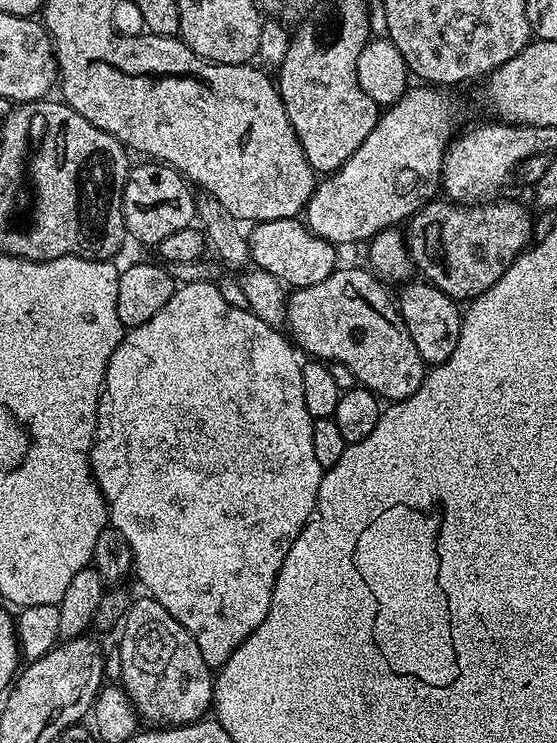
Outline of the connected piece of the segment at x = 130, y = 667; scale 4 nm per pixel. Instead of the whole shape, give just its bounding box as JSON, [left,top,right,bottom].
[119,596,213,726]

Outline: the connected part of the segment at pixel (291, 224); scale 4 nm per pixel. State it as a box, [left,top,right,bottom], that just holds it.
[247,219,338,289]

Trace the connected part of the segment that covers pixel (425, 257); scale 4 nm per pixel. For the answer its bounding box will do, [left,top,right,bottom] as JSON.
[403,198,533,302]

